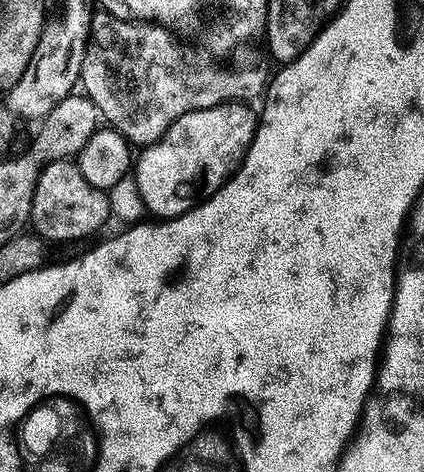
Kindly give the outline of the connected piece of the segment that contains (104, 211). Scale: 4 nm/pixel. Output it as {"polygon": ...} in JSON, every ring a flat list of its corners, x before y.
{"polygon":[[75,160,51,162,41,173,34,190,30,225,45,242,80,241,96,233,110,221,109,194,98,187,90,187]]}

